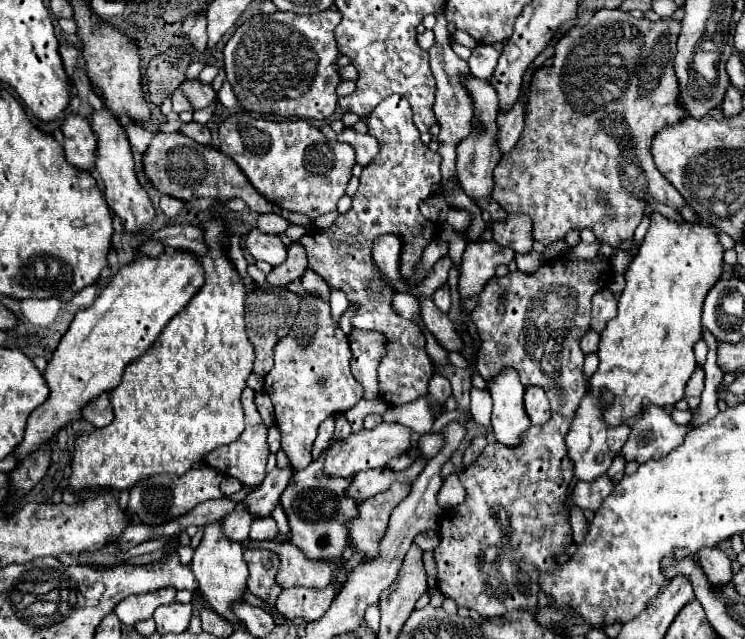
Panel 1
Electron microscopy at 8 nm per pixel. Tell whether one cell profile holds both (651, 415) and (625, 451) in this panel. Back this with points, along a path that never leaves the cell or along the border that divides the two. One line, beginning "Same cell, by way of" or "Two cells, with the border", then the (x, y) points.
Same cell, by way of (639, 433)

